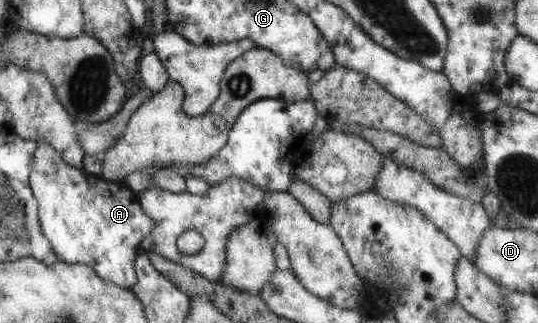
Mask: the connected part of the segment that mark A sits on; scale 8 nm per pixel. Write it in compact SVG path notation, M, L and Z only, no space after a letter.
M43 140L36 144L29 185L38 201L41 232L54 254L66 264L91 266L102 280L131 289L137 281L134 257L140 250L141 240L155 225L144 214L138 194L124 184L111 185L99 175L68 166L62 155Z

